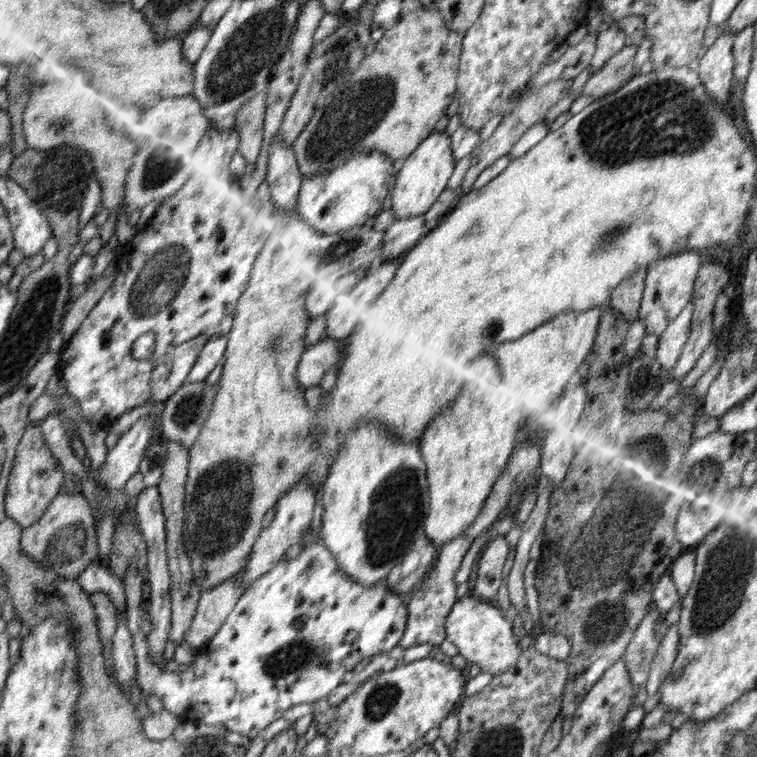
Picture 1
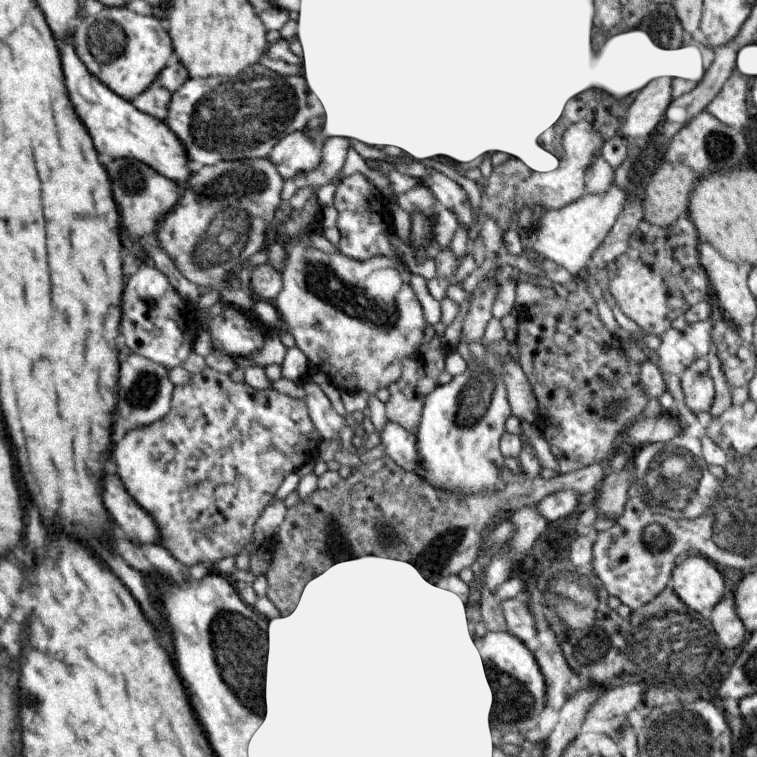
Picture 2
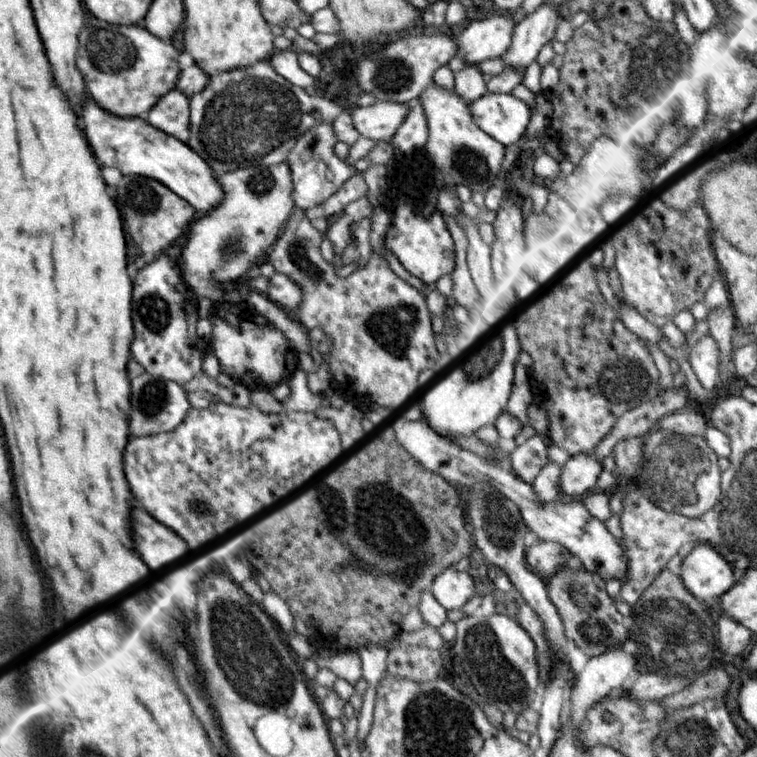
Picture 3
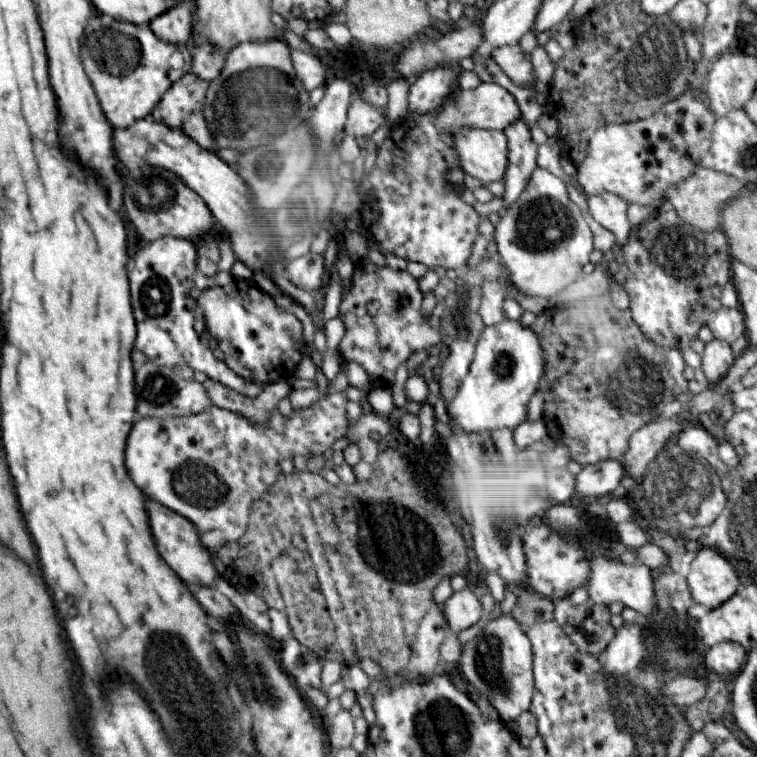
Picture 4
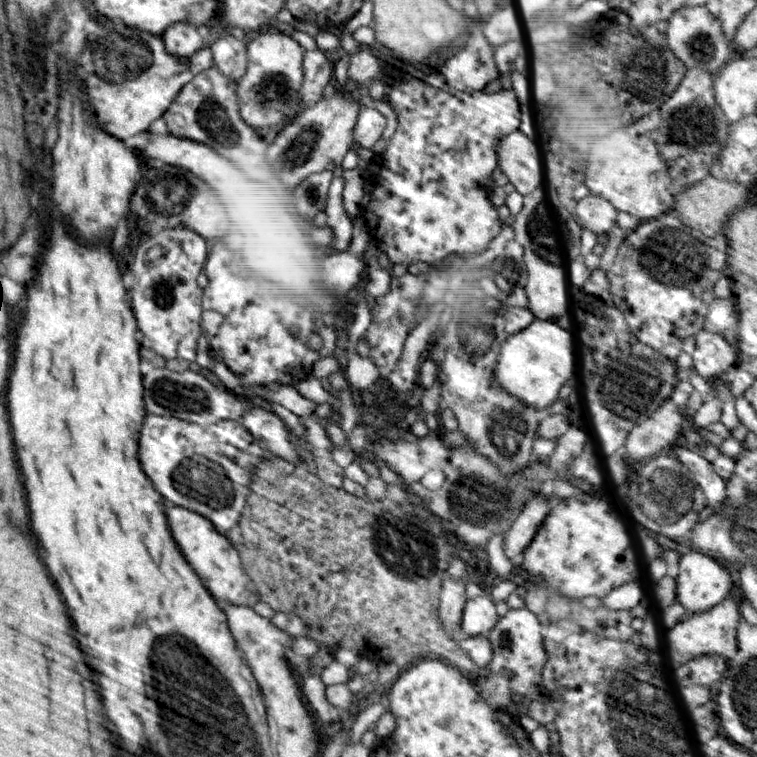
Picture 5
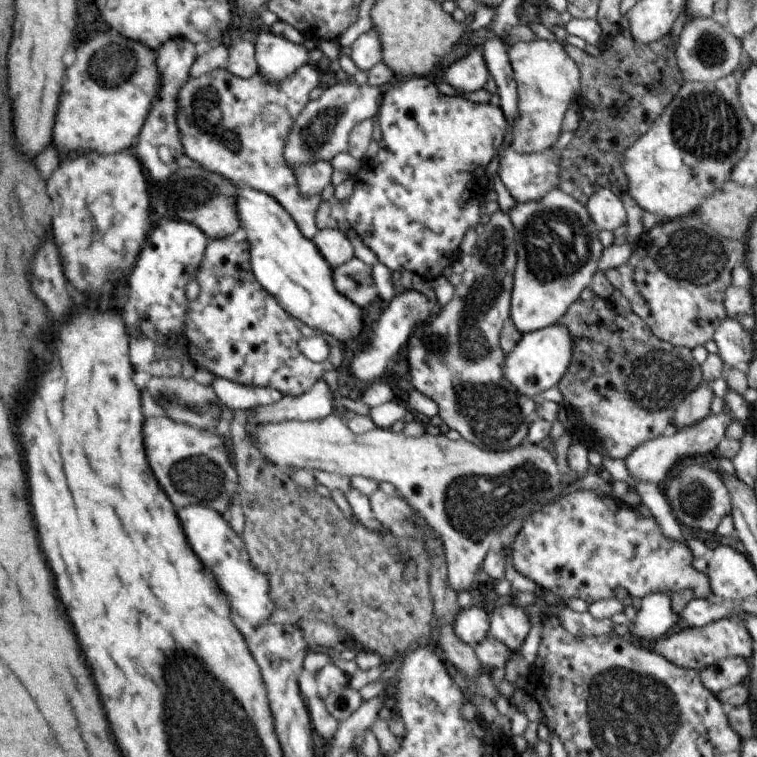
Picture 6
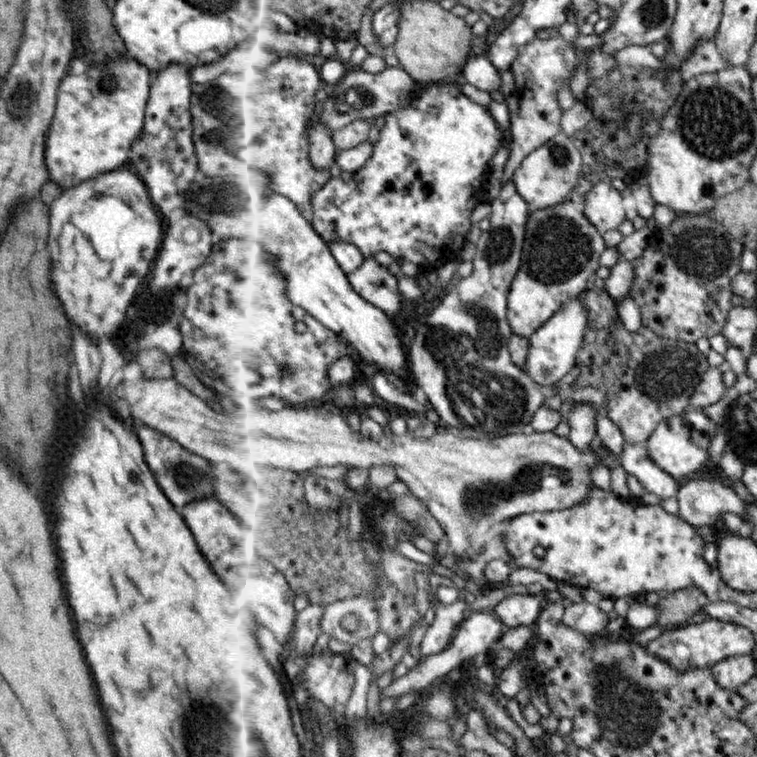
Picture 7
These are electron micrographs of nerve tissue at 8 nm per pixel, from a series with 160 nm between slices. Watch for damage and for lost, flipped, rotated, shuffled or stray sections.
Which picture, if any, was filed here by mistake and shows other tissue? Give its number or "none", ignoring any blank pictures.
1

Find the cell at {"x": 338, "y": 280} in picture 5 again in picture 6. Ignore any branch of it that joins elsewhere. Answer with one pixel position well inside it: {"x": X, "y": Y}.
{"x": 354, "y": 281}

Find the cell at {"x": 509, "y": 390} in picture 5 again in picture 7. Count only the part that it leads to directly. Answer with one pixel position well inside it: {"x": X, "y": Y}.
{"x": 553, "y": 350}

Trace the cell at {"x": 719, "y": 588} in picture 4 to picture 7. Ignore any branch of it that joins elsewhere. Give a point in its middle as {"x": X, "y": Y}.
{"x": 743, "y": 566}

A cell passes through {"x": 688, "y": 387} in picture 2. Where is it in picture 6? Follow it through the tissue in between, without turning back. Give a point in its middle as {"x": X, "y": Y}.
{"x": 735, "y": 344}

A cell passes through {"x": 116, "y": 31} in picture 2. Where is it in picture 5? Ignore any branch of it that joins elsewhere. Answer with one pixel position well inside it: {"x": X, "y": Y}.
{"x": 131, "y": 78}

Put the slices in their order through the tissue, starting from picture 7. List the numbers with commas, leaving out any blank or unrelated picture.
7, 6, 5, 4, 3, 2

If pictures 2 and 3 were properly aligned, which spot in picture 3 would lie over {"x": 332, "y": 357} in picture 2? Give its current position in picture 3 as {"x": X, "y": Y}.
{"x": 335, "y": 372}

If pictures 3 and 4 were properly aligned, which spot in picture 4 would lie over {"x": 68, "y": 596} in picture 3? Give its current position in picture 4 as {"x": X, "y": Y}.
{"x": 61, "y": 576}

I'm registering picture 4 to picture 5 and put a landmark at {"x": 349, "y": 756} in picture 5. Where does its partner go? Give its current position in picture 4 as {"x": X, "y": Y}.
{"x": 344, "y": 756}

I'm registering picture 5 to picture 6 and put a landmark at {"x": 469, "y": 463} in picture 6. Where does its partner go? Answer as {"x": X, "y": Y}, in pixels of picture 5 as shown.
{"x": 480, "y": 460}

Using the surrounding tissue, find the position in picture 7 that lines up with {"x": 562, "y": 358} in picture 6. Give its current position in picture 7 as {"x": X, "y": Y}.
{"x": 562, "y": 352}

